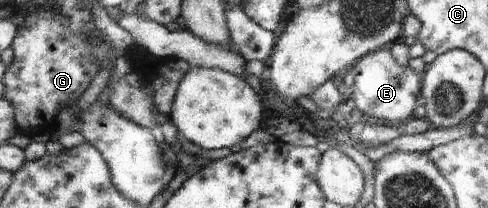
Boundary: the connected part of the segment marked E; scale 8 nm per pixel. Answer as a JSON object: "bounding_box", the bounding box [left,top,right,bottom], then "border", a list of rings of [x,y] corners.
{"bounding_box":[350,50,422,124],"border":[[[376,50],[355,62],[350,69],[354,74],[355,90],[351,105],[356,106],[362,114],[368,114],[382,120],[399,122],[399,124],[413,116],[417,106],[416,100],[422,88],[422,75],[414,72],[409,65],[400,66],[390,50]]]}

